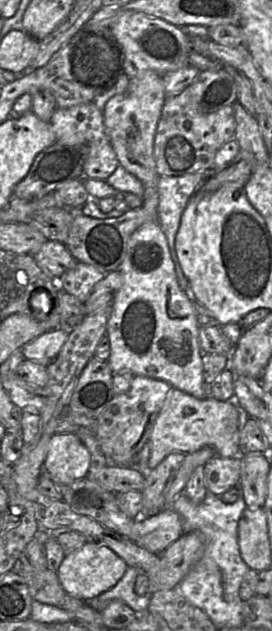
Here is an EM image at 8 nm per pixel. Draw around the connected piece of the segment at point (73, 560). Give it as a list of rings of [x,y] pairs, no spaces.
[[[91,542],[67,554],[62,561],[57,576],[59,582],[70,596],[80,600],[91,600],[114,587],[126,573],[128,566],[111,549]]]

